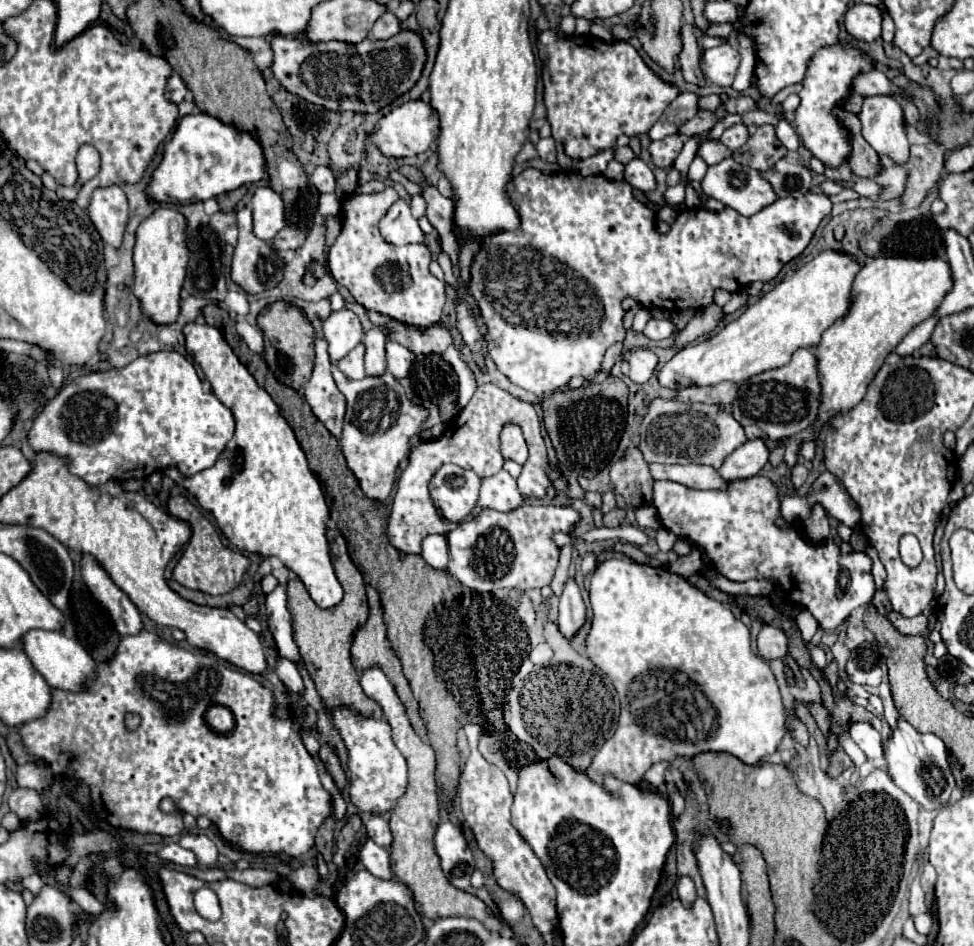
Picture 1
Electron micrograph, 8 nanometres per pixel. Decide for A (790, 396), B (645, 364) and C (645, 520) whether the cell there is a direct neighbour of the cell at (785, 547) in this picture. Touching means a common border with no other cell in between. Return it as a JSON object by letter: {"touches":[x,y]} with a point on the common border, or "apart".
{"A":"apart","B":"apart","C":{"touches":[657,515]}}

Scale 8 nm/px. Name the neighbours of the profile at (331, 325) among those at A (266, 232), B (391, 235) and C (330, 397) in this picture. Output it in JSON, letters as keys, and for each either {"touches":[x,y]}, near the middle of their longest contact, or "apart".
{"A":"apart","B":"apart","C":{"touches":[328,349]}}

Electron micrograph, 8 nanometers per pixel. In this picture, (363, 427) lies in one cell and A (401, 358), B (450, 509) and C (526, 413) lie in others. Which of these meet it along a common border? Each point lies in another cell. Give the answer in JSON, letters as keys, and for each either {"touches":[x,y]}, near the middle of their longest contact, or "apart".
{"A":{"touches":[393,375]},"B":"apart","C":{"touches":[394,488]}}

